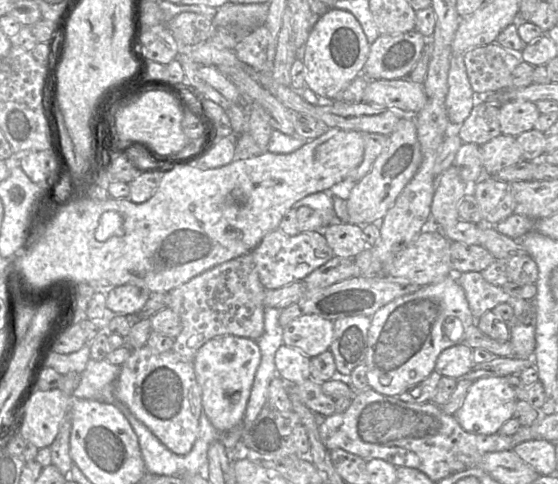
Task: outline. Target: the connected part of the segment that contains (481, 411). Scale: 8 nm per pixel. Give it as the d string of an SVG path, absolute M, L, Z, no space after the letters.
M506 376L482 377L473 381L457 412L453 415L460 426L472 434L492 435L513 417L517 398L509 386Z

